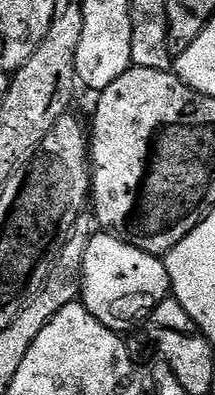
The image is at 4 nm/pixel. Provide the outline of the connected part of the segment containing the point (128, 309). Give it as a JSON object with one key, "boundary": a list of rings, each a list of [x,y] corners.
{"boundary":[[[117,235],[94,236],[86,259],[86,278],[88,286],[90,283],[97,290],[102,305],[117,319],[144,320],[171,295],[169,271],[164,261]]]}

